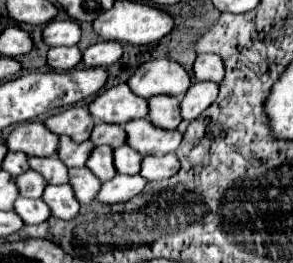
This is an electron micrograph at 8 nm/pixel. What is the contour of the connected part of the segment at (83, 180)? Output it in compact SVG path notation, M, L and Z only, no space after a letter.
M69 169L69 185L73 187L73 193L79 203L93 203L95 193L99 191L99 179L89 169Z

